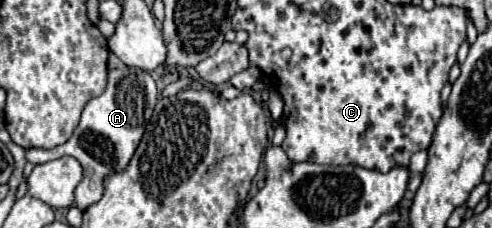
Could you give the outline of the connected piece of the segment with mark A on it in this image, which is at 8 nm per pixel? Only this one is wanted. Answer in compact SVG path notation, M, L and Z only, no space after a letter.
M121 65L119 69L109 71L107 89L99 97L95 97L87 103L87 107L83 109L83 115L81 115L81 123L77 125L71 139L55 149L27 149L25 151L27 161L37 165L37 163L45 163L45 159L55 159L55 157L63 157L63 155L75 157L85 171L81 183L77 185L77 191L75 191L75 205L81 211L85 211L89 205L93 205L101 199L103 179L117 171L123 171L127 167L129 159L133 157L133 153L143 137L145 125L151 119L155 101L157 101L157 85L155 85L153 77L141 69Z

